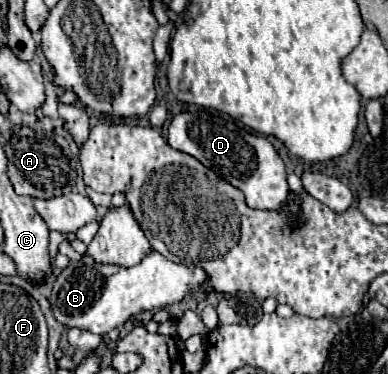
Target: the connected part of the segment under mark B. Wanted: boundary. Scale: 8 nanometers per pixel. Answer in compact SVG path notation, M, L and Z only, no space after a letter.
M156 251L146 255L140 265L130 269L118 265L102 265L84 255L78 263L70 263L56 277L50 305L54 317L64 327L78 327L98 335L108 335L114 327L122 327L140 311L152 311L180 303L184 295L194 291L204 279L206 273L202 269L172 263Z

